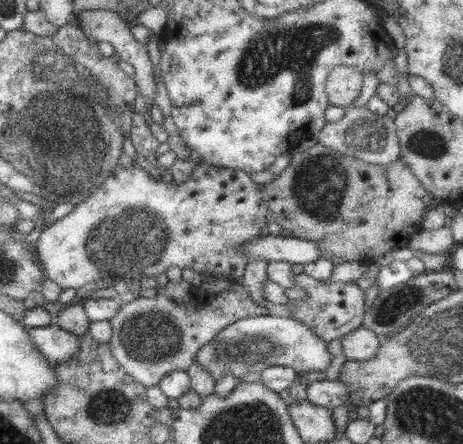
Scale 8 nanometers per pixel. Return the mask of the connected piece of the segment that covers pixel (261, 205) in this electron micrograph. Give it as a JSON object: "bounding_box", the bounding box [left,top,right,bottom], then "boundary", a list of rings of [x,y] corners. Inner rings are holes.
{"bounding_box":[32,164,269,295],"boundary":[[[117,164],[102,185],[92,189],[92,194],[52,225],[41,229],[32,247],[43,268],[44,278],[55,282],[62,291],[78,289],[92,281],[118,280],[113,287],[120,295],[128,290],[123,281],[130,277],[137,279],[142,274],[154,277],[165,272],[168,266],[192,268],[202,277],[211,279],[210,273],[230,275],[240,282],[247,263],[241,246],[260,234],[266,222],[264,217],[269,212],[260,190],[262,185],[251,181],[247,172],[222,166],[196,164],[186,181],[175,185],[173,181],[164,183],[161,174],[146,166],[121,167]]]}

